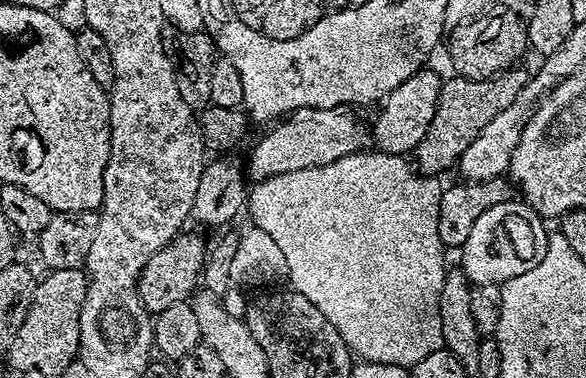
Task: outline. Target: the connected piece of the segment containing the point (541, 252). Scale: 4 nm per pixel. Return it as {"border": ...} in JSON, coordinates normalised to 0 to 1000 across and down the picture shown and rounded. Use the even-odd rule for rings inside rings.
{"border":[[[862,532],[843,542],[843,553],[829,553],[809,585],[809,606],[802,606],[802,627],[795,627],[783,667],[783,704],[800,749],[857,754],[877,733],[891,733],[891,722],[904,722],[932,680],[939,611],[928,603],[928,590],[925,571],[892,532]]]}

